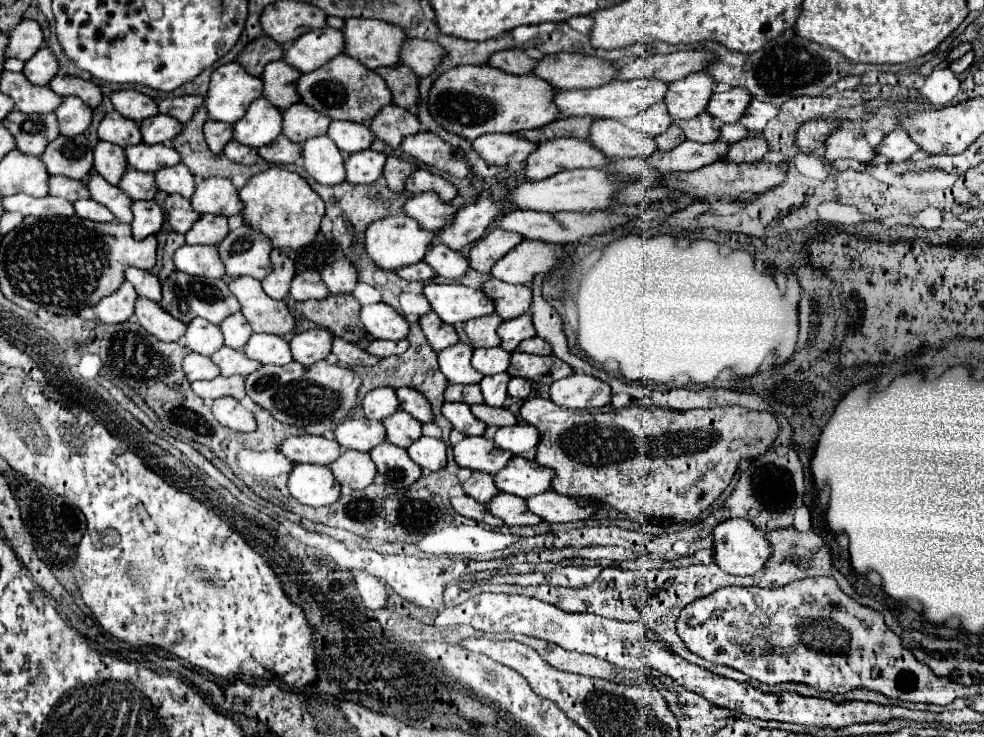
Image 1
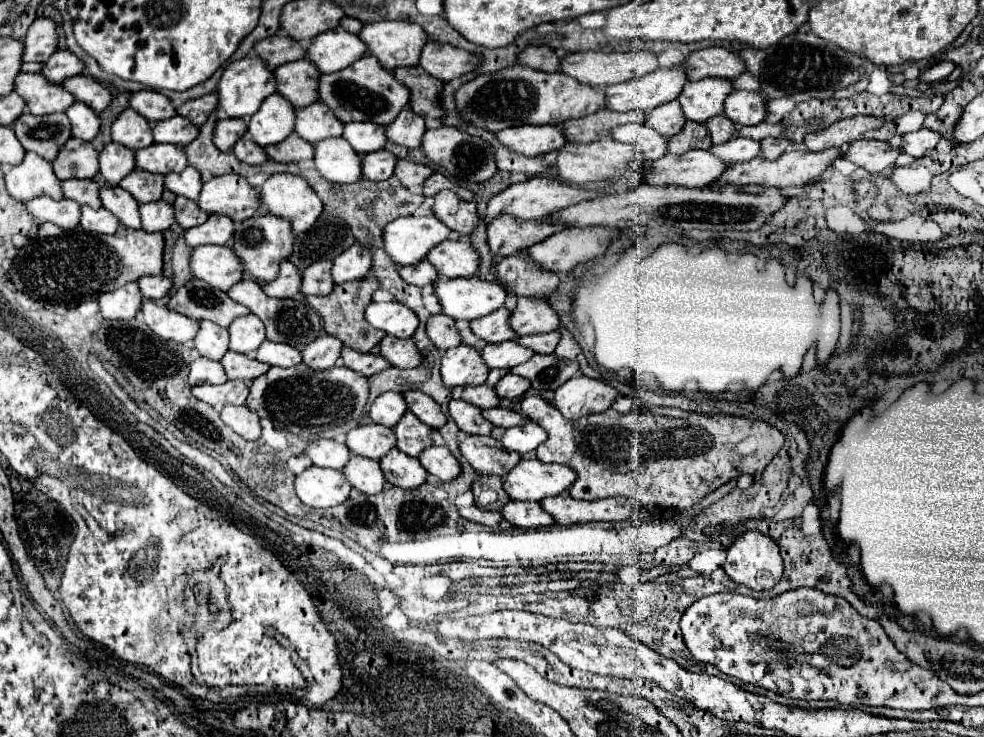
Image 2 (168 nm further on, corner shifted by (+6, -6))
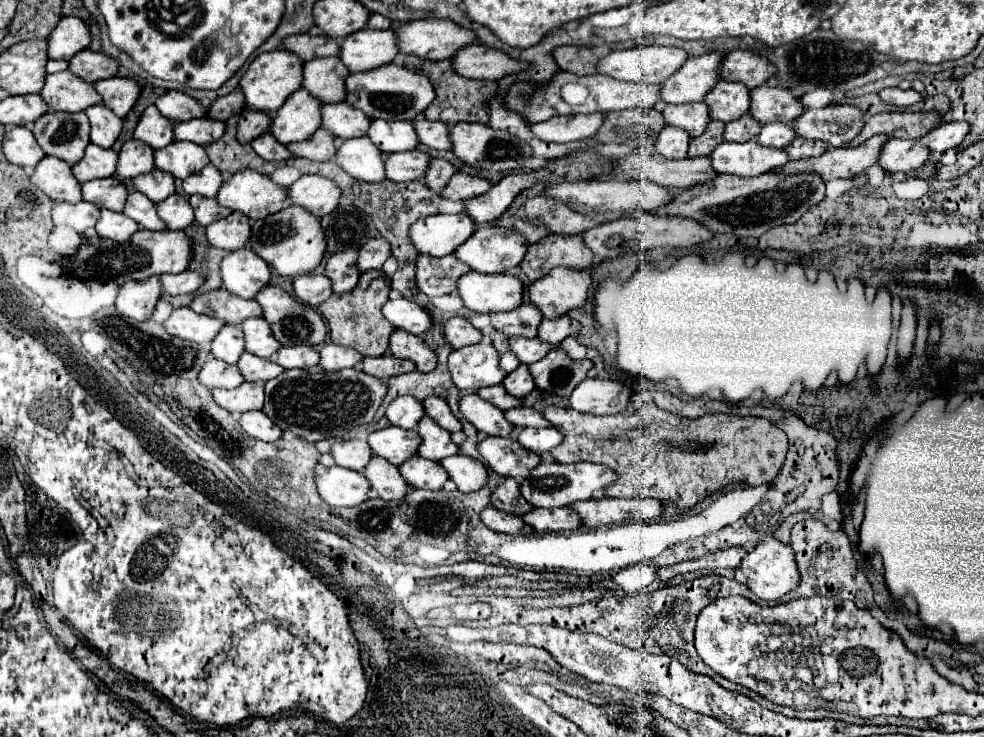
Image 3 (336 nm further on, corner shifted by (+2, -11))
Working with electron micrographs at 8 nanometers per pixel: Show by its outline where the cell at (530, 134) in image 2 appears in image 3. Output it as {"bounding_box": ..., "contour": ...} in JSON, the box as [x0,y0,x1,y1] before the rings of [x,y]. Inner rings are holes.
{"bounding_box":[530,113,602,143],"contour":[[[602,113],[554,117],[546,123],[536,123],[534,127],[530,127],[530,131],[534,137],[546,143],[570,143],[594,137],[598,127],[602,125],[602,117]]]}

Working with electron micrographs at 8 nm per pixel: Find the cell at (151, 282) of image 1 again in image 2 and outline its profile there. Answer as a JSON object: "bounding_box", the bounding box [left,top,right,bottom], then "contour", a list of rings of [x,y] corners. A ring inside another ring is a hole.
{"bounding_box":[138,274,174,300],"contour":[[[164,274],[142,276],[138,280],[138,284],[140,284],[140,290],[142,290],[144,298],[158,300],[158,298],[162,298],[162,296],[166,296],[170,292],[170,288],[174,286],[174,278],[172,276],[164,276]]]}

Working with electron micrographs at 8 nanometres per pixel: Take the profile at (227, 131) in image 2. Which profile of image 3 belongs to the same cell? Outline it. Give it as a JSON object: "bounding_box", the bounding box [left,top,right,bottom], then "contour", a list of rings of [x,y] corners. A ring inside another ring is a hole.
{"bounding_box":[238,111,270,143],"contour":[[[242,111],[242,117],[238,121],[238,143],[250,143],[258,135],[262,135],[270,125],[270,117],[260,111]]]}

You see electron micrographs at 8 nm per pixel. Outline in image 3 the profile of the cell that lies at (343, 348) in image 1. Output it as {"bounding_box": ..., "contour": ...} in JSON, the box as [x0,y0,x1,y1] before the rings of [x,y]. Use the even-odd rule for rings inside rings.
{"bounding_box":[362,357,414,379],"contour":[[[364,357],[362,359],[362,371],[368,375],[374,375],[378,379],[388,379],[394,375],[410,373],[414,371],[414,363],[406,359],[396,359],[396,357]]]}

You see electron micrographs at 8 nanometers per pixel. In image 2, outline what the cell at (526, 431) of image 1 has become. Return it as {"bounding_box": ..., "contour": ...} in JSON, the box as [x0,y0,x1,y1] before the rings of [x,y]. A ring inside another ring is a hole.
{"bounding_box":[502,422,548,452],"contour":[[[528,422],[524,426],[514,426],[514,428],[508,428],[504,432],[504,438],[502,438],[502,446],[506,450],[514,450],[514,452],[532,452],[536,450],[544,440],[548,438],[548,432],[538,426],[536,422]]]}

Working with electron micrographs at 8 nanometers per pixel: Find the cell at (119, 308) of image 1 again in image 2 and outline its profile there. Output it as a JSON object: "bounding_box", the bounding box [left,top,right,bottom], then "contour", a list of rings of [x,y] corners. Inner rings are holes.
{"bounding_box":[100,282,142,320],"contour":[[[130,282],[122,288],[106,292],[100,296],[100,312],[104,318],[130,320],[142,308],[142,294],[138,282]]]}

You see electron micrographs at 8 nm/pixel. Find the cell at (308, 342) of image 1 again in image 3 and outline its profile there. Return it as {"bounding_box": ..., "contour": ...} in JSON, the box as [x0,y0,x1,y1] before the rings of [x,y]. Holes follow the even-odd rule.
{"bounding_box":[320,343,362,371],"contour":[[[326,343],[320,349],[320,367],[326,371],[356,367],[356,363],[360,363],[360,361],[362,361],[362,355],[358,351],[336,345],[336,343]]]}

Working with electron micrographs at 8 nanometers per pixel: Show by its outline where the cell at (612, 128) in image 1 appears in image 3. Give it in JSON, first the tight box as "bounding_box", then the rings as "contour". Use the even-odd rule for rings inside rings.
{"bounding_box":[656,127,688,159],"contour":[[[664,127],[656,139],[656,153],[668,157],[668,159],[684,159],[688,151],[688,133],[678,127]]]}

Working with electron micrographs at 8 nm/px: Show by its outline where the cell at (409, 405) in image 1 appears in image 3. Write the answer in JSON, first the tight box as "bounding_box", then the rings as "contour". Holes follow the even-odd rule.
{"bounding_box":[422,397,462,433],"contour":[[[428,397],[422,405],[424,405],[426,415],[428,415],[430,419],[434,419],[442,429],[446,429],[446,431],[450,431],[450,433],[462,429],[460,421],[452,415],[452,411],[450,411],[450,407],[446,405],[444,399],[440,399],[440,397]]]}

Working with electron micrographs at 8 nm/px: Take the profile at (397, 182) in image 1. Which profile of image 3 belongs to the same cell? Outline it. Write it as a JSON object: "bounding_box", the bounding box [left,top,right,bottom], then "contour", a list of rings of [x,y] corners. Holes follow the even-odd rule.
{"bounding_box":[424,159,456,191],"contour":[[[432,159],[424,175],[424,183],[430,187],[430,191],[440,191],[454,173],[456,167],[450,165],[446,159]]]}

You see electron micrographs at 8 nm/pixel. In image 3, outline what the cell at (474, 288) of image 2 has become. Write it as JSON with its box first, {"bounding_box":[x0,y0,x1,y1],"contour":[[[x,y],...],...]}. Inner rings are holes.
{"bounding_box":[458,273,522,313],"contour":[[[466,273],[458,279],[458,295],[474,313],[502,313],[522,303],[522,281],[514,275]]]}

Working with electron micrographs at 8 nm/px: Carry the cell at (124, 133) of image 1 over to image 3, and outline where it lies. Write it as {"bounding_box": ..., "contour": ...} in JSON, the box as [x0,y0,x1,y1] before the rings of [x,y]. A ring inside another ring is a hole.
{"bounding_box":[134,105,174,149],"contour":[[[150,105],[140,115],[140,121],[134,129],[134,139],[146,143],[152,149],[162,149],[174,141],[172,127],[174,127],[174,123],[170,123],[166,117],[162,117],[158,113],[158,109],[154,105]]]}

